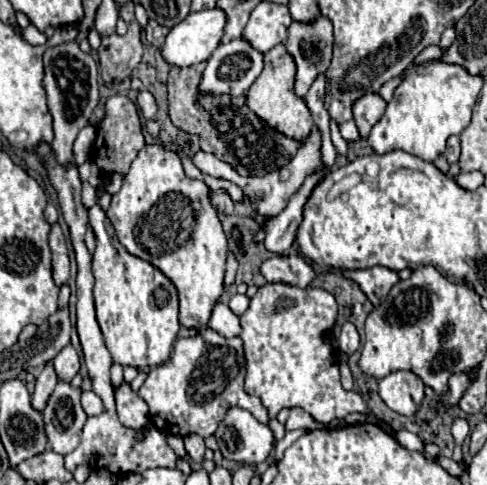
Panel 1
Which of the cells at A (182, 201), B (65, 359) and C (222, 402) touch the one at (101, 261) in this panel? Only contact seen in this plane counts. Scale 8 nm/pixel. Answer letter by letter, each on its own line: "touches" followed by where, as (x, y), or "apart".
A: touches (149, 262)
B: apart
C: touches (167, 359)

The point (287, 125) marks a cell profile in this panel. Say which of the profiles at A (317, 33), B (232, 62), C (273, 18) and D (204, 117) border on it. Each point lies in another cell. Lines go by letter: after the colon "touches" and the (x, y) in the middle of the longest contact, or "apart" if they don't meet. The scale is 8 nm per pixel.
A: touches (296, 70)
B: touches (257, 77)
C: touches (273, 47)
D: touches (269, 124)

